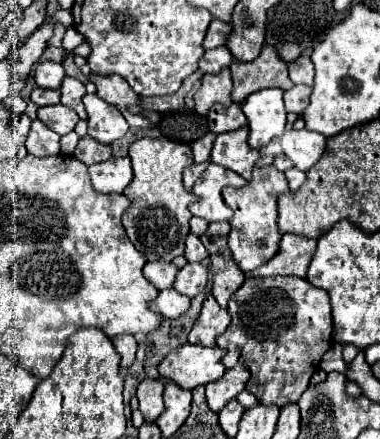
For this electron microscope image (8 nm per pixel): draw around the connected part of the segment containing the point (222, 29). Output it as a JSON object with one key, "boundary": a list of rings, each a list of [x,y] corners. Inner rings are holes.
{"boundary":[[[213,18],[211,24],[209,24],[209,28],[207,28],[207,36],[205,36],[205,40],[203,40],[205,50],[211,50],[211,48],[215,48],[215,46],[223,46],[229,30],[231,30],[231,26],[229,26],[227,22],[221,22],[221,20]]]}

